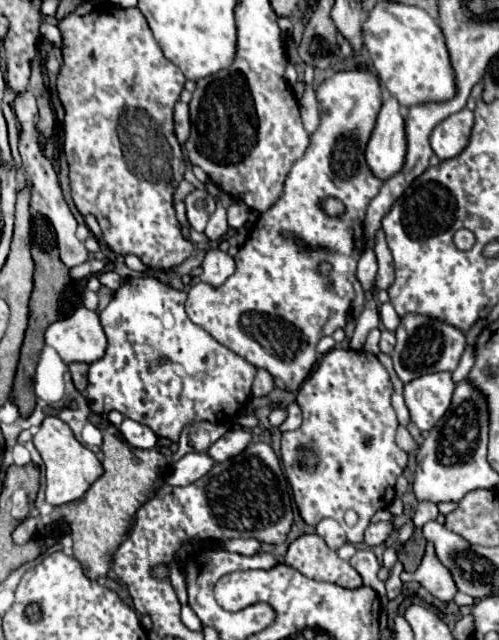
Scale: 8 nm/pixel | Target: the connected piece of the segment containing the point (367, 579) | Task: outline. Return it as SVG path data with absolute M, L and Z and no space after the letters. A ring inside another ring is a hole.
M357 550L349 562L361 574L365 586L371 586L375 592L379 592L379 596L385 594L385 584L377 578L379 562L371 550Z

